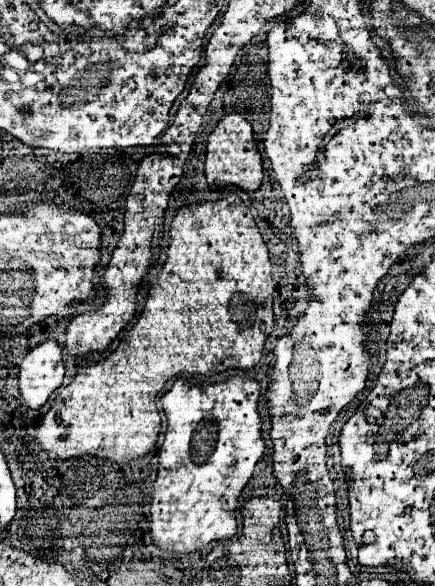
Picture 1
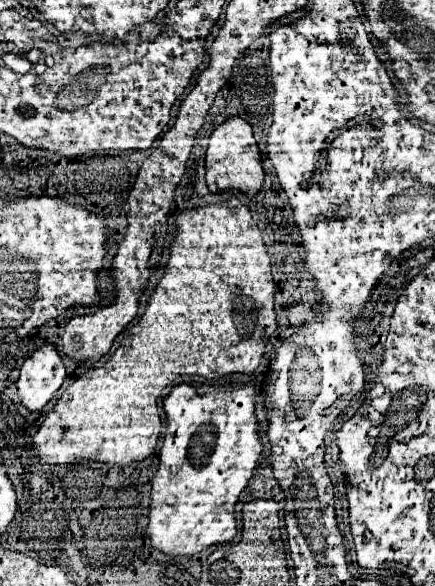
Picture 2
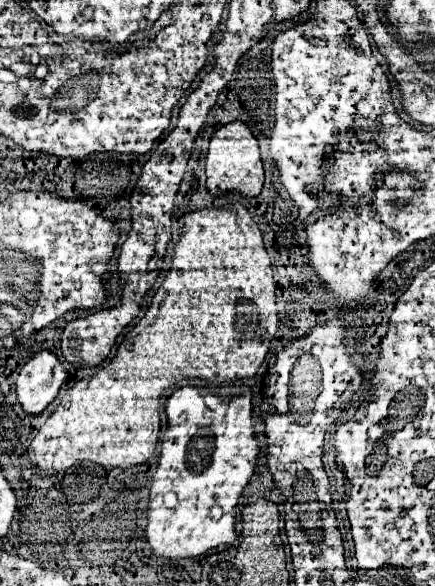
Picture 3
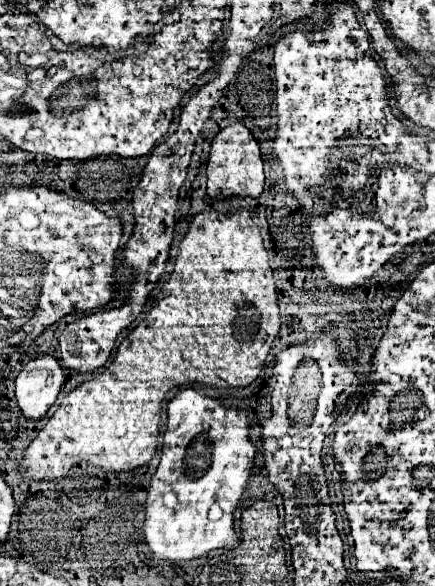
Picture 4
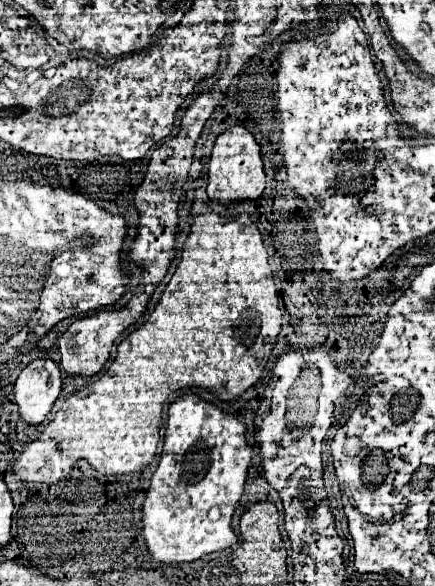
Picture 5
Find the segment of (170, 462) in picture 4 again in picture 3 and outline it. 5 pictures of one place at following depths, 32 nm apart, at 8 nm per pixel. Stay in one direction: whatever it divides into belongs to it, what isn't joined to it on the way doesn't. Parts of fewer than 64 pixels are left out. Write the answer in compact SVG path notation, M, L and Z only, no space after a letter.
M184 386L166 400L166 416L168 426L148 502L146 540L150 548L162 558L196 558L212 548L232 546L236 542L234 510L260 452L252 422L252 394L234 400L218 400L214 394L194 394L192 386Z

